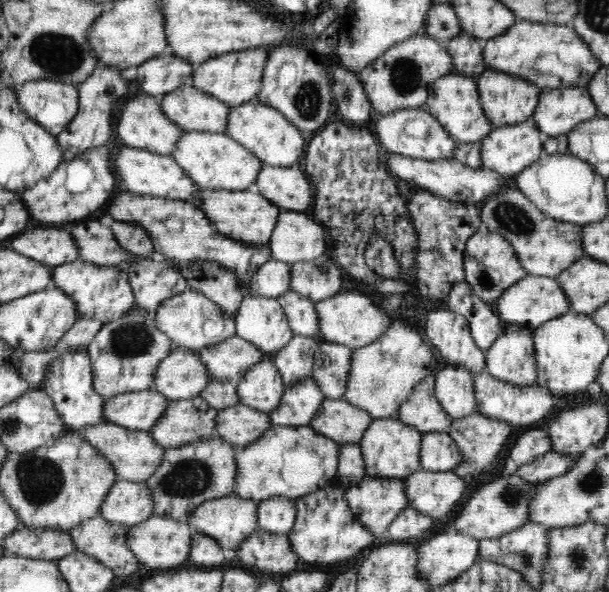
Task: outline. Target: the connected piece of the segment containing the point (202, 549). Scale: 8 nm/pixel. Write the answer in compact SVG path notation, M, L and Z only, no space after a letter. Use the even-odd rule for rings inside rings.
M193 531L187 567L210 569L222 565L225 560L222 546L215 539L198 531Z

